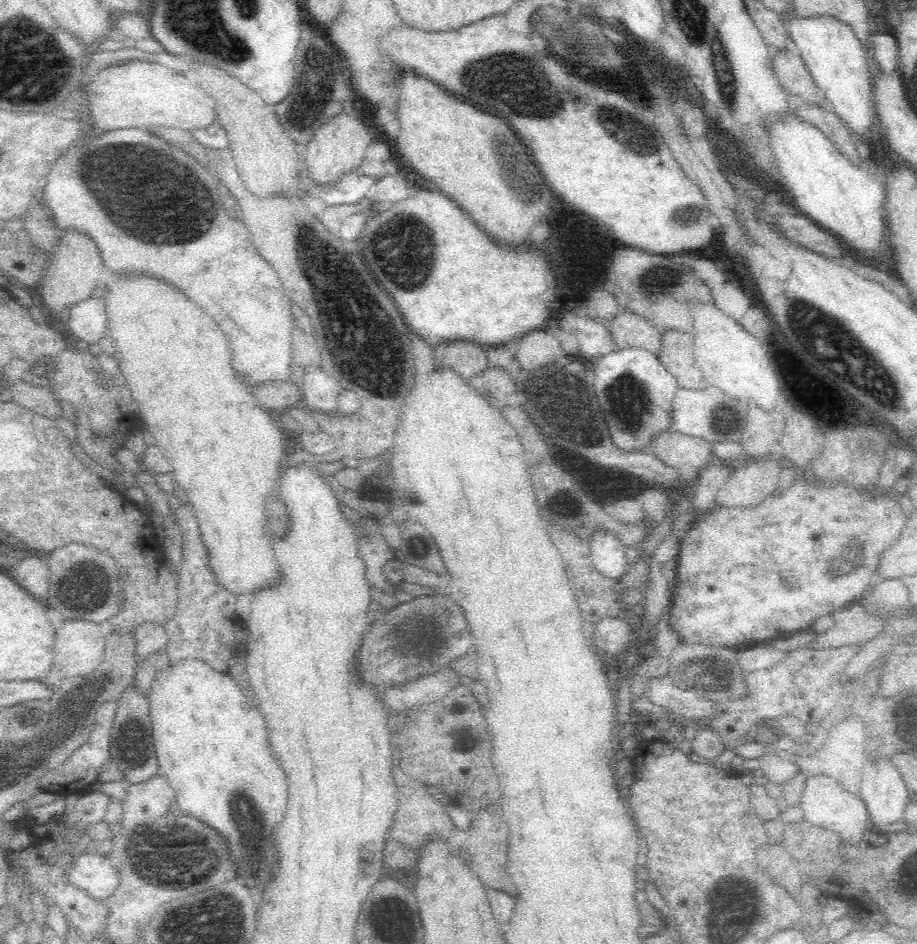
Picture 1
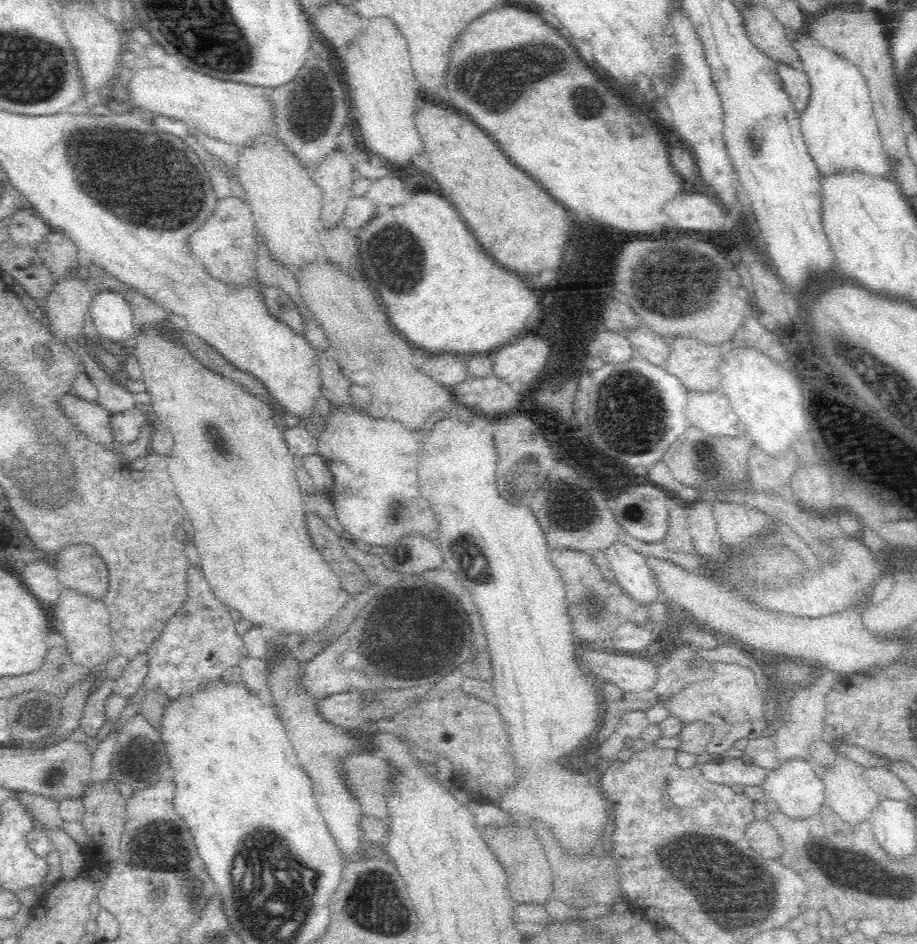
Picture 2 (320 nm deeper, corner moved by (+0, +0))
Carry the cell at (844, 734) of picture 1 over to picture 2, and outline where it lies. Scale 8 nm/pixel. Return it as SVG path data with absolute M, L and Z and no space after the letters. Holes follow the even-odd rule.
M838 754L824 770L826 802L828 806L846 822L860 822L868 818L870 810L876 806L878 796L870 792L864 770L850 760L846 754Z

